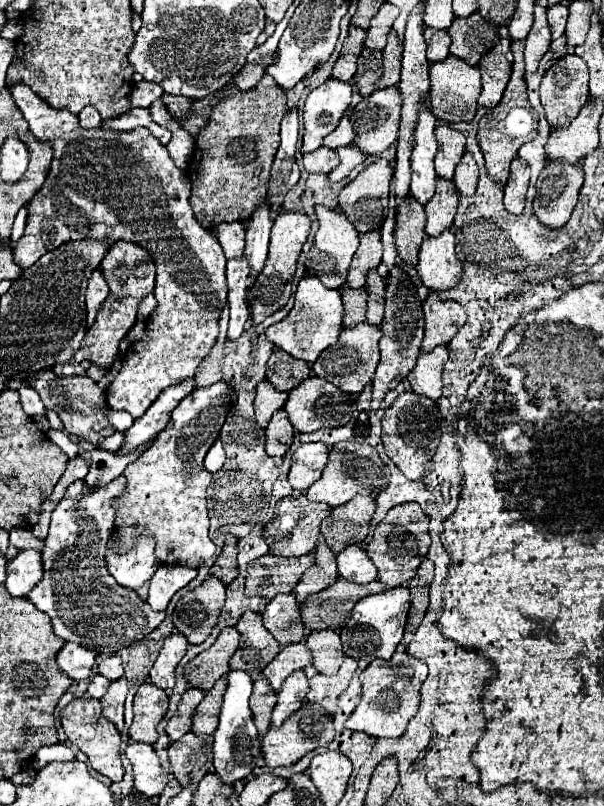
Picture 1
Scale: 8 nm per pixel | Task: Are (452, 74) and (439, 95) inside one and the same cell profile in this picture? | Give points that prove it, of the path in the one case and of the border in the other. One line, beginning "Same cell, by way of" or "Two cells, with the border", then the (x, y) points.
Same cell, by way of (443, 83)

